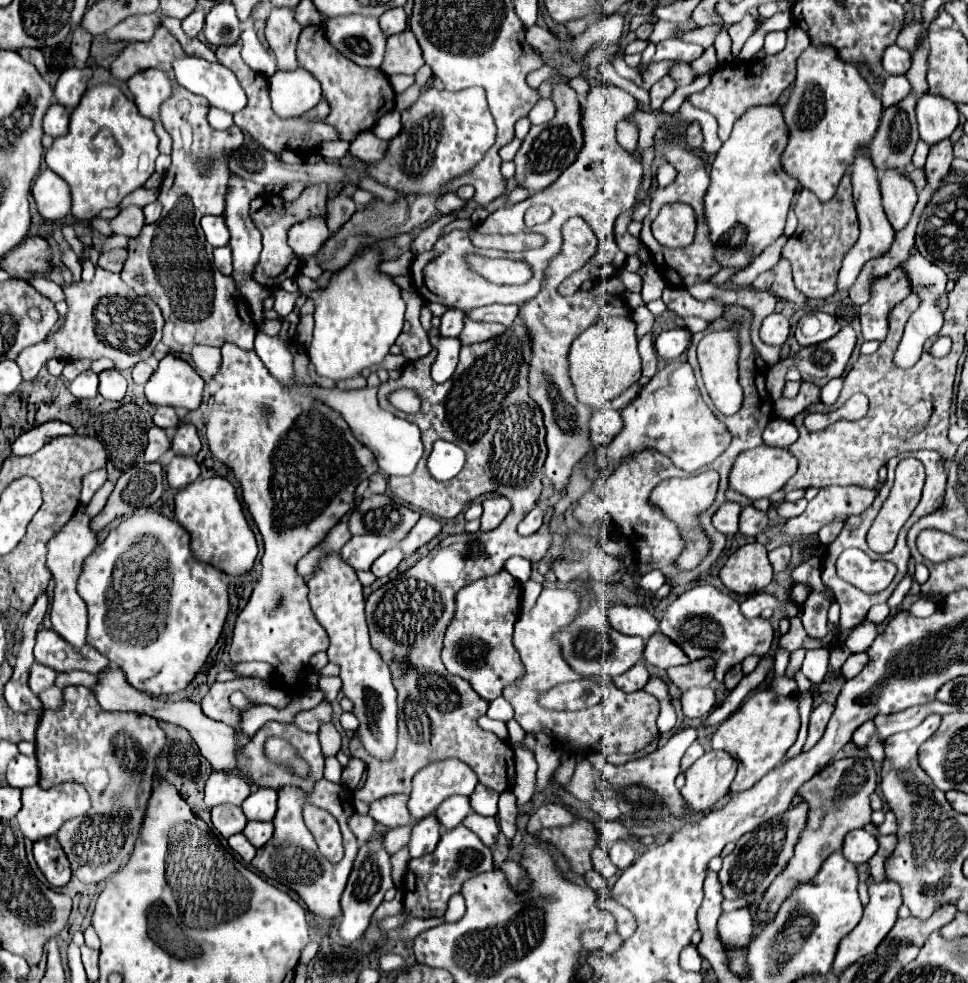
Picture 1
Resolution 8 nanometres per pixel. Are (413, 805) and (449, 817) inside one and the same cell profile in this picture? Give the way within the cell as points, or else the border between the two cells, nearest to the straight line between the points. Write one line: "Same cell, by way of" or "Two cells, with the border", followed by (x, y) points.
Two cells, with the border (435, 814), (438, 806), (444, 800), (449, 799), (449, 797), (455, 795), (469, 797)

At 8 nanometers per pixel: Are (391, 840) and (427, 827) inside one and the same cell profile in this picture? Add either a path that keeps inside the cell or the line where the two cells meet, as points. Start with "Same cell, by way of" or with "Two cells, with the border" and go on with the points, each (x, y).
Two cells, with the border (407, 847), (411, 838), (412, 828), (417, 824), (417, 821)

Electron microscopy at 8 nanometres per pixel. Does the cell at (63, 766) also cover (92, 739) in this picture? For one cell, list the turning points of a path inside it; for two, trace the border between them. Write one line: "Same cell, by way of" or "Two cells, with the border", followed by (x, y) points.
Same cell, by way of (82, 753)

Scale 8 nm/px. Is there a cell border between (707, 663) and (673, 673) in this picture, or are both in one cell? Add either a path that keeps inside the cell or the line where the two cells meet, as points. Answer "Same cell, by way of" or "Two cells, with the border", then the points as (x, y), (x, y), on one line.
Same cell, by way of (690, 672)

